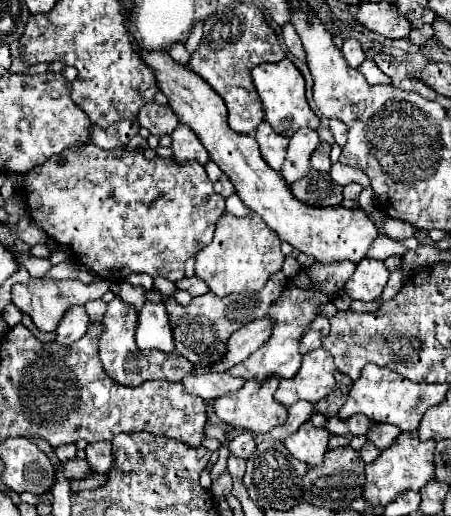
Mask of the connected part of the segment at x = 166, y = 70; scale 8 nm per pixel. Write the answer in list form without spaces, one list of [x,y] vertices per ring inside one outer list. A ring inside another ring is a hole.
[[[141,48],[135,50],[139,52],[141,60],[155,70],[157,84],[169,98],[169,108],[199,136],[211,160],[231,178],[243,204],[251,212],[259,214],[283,242],[289,242],[295,250],[313,256],[321,264],[333,264],[341,260],[351,260],[357,264],[365,258],[371,242],[379,234],[363,210],[347,210],[343,206],[317,208],[293,198],[289,184],[261,158],[255,138],[249,134],[237,134],[227,126],[227,106],[205,80],[201,80],[187,66],[175,62],[169,52],[141,52]]]

